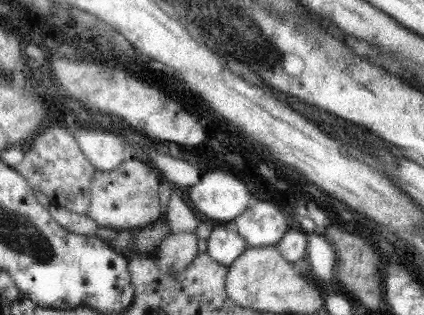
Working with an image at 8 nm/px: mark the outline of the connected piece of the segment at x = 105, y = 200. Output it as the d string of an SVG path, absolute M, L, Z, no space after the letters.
M131 157L124 160L112 172L95 171L93 186L90 186L90 207L88 207L88 213L86 215L91 220L94 220L99 227L110 228L113 231L128 231L133 233L144 230L144 228L150 227L154 222L164 220L165 218L165 216L160 214L161 207L158 196L158 190L162 180L160 174L144 160Z

